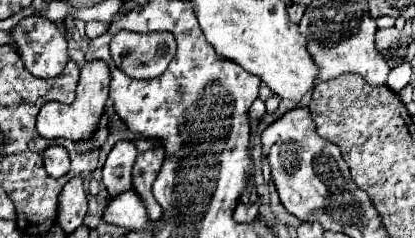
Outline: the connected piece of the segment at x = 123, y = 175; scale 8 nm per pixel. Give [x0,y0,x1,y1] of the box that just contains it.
[103,141,137,197]

